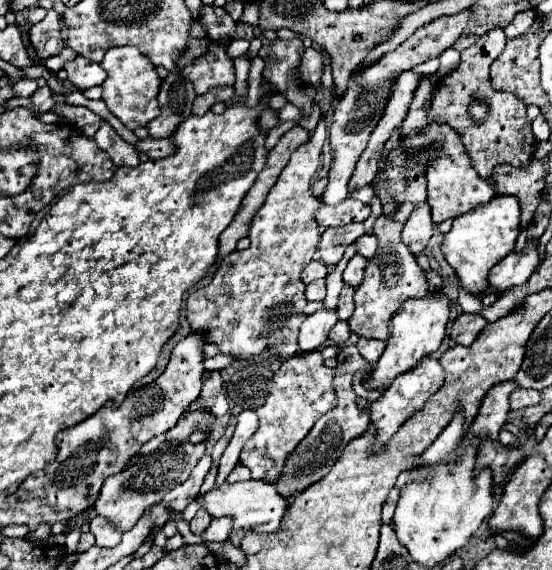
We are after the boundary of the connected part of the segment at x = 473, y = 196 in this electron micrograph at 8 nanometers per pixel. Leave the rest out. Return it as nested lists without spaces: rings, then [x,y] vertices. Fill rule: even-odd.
[[[434,74],[422,76],[408,114],[402,120],[402,138],[400,138],[400,148],[406,150],[406,154],[412,154],[412,150],[432,150],[434,160],[430,160],[426,164],[426,182],[428,182],[428,204],[432,208],[432,218],[434,222],[442,222],[446,218],[454,218],[460,216],[464,212],[470,212],[474,206],[486,204],[492,196],[496,196],[496,182],[492,180],[484,180],[476,174],[476,170],[470,164],[470,158],[464,152],[462,146],[462,138],[458,138],[458,132],[450,130],[450,126],[442,124],[442,122],[434,122],[430,120],[430,110],[432,110],[432,98],[434,98],[434,90],[436,90],[436,80]]]

